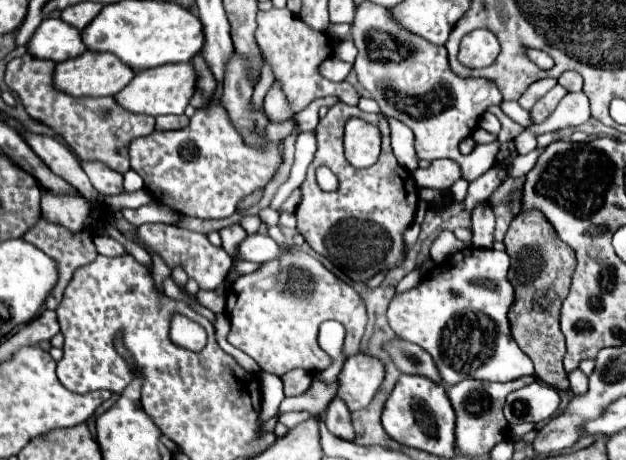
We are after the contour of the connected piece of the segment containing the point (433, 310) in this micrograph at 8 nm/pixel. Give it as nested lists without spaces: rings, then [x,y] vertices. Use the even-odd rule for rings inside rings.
[[[465,248],[459,250],[451,256],[447,256],[441,264],[435,264],[421,282],[401,294],[395,294],[395,298],[389,304],[387,318],[389,326],[393,332],[407,342],[419,344],[425,352],[431,354],[435,360],[435,366],[439,368],[441,382],[447,386],[453,386],[465,378],[475,378],[475,380],[489,380],[489,382],[509,382],[525,374],[533,374],[533,364],[531,358],[527,358],[521,348],[515,344],[507,320],[507,312],[513,304],[513,286],[507,278],[509,270],[509,256],[505,252],[497,250],[481,250],[481,248]],[[477,278],[487,278],[497,284],[495,290],[481,288],[471,284]]]

